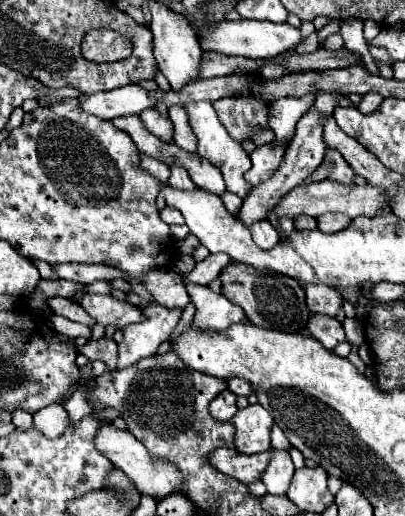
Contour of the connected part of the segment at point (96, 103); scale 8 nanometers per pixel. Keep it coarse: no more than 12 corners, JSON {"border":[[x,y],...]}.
{"border":[[140,85],[80,95],[84,111],[108,121],[140,115],[156,97]]}

